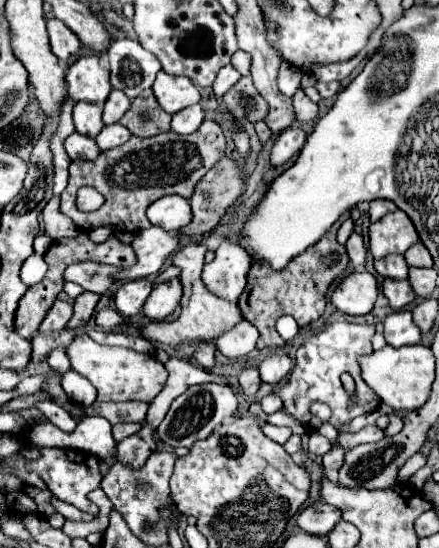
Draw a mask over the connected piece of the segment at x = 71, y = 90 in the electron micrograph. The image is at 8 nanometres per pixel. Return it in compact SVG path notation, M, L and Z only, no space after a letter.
M81 55L67 71L67 93L79 103L103 105L111 93L109 71L101 65L97 55Z

